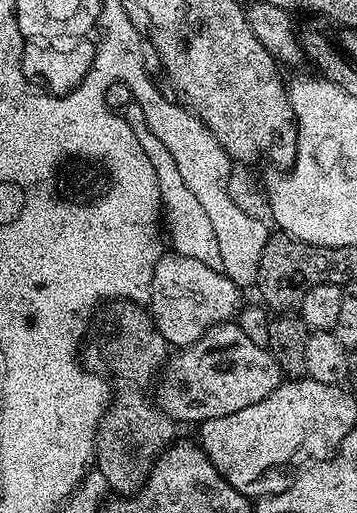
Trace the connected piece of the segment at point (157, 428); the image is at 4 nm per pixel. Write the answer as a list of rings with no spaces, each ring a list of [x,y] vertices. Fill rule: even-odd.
[[[115,298],[106,305],[107,321],[99,332],[99,348],[107,359],[107,368],[111,371],[113,395],[107,405],[107,412],[95,435],[94,467],[103,475],[108,489],[115,494],[134,494],[142,488],[149,478],[153,466],[162,456],[163,451],[176,443],[176,421],[166,416],[154,399],[147,397],[147,391],[152,391],[153,381],[160,375],[161,369],[169,359],[169,345],[166,338],[157,330],[150,311],[142,303],[126,298]]]

